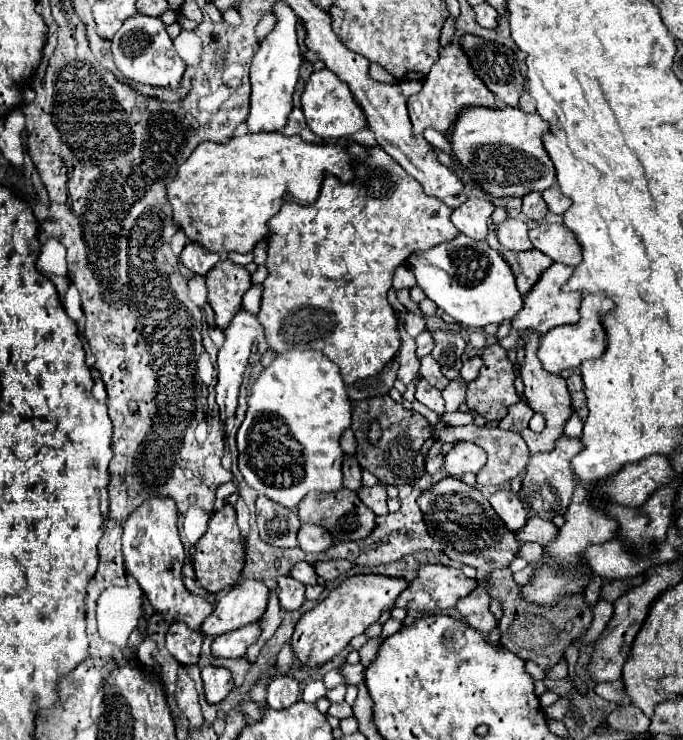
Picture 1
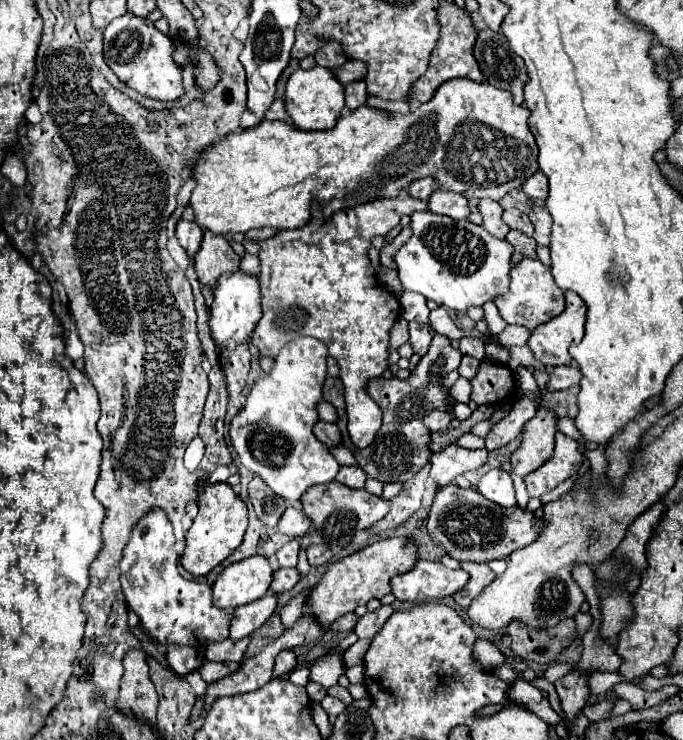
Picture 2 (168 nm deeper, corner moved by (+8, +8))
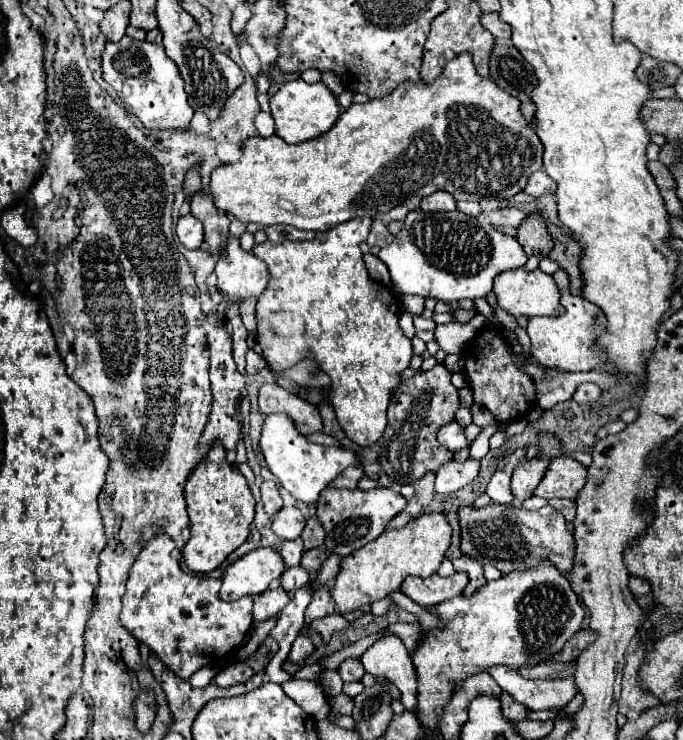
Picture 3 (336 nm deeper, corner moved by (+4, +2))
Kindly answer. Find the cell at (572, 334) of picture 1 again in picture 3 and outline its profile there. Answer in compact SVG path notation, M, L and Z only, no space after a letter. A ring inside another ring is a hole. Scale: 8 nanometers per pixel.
M560 270L554 274L554 280L560 286L562 298L564 298L564 308L566 312L554 318L532 318L528 320L528 336L532 340L532 356L534 360L538 360L538 364L546 366L546 368L556 368L562 372L590 372L602 366L604 356L596 356L590 346L596 340L596 336L602 334L604 326L606 326L606 316L602 314L602 310L598 306L594 306L592 302L584 300L582 296L574 296L566 290L568 286L568 278L566 274L562 274Z

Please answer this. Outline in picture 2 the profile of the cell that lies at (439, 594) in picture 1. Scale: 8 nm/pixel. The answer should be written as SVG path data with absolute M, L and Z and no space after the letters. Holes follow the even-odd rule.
M418 560L418 564L410 572L392 578L392 594L398 600L430 602L452 596L466 582L468 574L462 568L450 570L440 562Z

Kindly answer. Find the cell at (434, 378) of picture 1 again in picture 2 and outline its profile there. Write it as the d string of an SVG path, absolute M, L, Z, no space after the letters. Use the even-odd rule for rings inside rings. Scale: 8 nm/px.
M410 322L410 344L414 346L414 352L418 354L426 354L430 340L434 338L436 330L430 324L418 324L418 322Z

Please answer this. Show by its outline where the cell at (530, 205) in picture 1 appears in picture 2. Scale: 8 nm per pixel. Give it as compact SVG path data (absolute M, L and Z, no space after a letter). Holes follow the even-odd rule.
M536 206L530 210L530 220L534 224L534 240L538 246L550 246L550 230L552 230L552 216L546 212L544 206Z

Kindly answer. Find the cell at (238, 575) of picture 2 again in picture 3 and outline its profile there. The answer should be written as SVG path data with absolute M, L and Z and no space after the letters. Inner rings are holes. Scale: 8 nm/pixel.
M258 548L232 562L224 576L220 598L234 602L242 596L260 596L270 588L274 580L282 576L286 566L282 566L282 556L274 548Z

